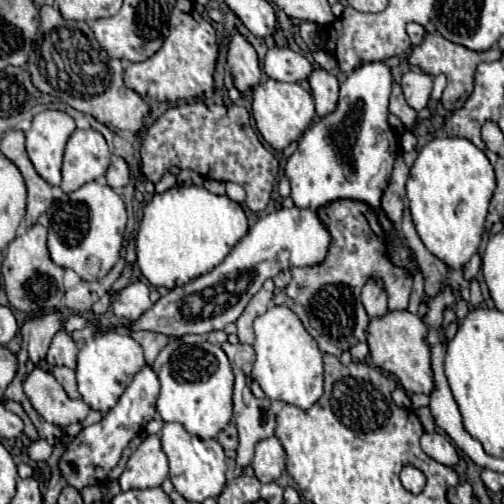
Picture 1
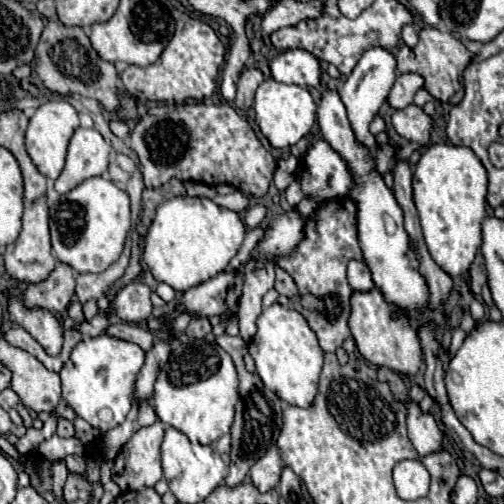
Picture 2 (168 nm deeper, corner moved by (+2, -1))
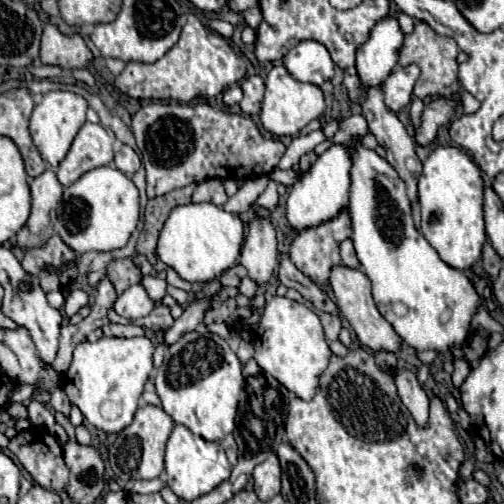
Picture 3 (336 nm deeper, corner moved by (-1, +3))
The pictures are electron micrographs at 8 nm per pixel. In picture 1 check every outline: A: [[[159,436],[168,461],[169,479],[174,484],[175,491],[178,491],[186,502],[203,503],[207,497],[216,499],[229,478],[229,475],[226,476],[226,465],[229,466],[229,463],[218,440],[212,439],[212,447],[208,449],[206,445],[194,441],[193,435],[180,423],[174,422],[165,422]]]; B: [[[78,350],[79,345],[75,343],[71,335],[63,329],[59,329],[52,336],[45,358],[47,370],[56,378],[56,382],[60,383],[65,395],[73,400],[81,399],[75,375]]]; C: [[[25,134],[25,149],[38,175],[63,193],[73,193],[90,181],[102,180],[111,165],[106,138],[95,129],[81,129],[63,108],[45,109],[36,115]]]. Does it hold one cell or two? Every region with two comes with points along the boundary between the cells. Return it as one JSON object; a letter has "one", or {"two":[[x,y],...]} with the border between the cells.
{"A":"one","B":{"two":[[46,365],[63,365],[74,370]]},"C":{"two":[[78,127],[71,133],[65,143],[60,168],[60,181],[57,187]]}}

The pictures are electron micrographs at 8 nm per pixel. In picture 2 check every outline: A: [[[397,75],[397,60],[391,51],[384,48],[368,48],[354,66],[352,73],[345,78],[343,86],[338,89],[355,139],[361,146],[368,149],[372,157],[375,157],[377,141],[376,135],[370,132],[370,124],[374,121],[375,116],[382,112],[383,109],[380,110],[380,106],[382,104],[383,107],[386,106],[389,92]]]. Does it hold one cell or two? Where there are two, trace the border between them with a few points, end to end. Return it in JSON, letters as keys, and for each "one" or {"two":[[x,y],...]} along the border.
{"A":"one"}

